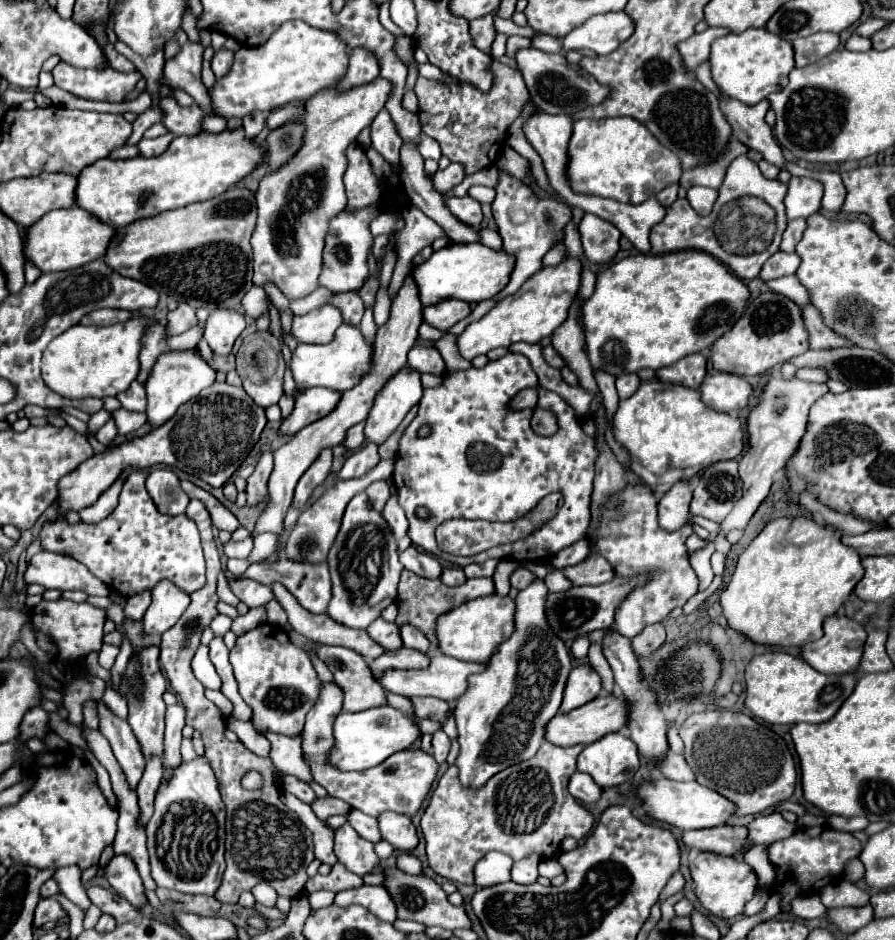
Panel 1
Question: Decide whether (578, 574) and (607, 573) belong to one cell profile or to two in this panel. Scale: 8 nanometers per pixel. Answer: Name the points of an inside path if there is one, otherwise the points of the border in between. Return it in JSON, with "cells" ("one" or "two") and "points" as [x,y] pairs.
{"cells":"one","points":[[599,578]]}

